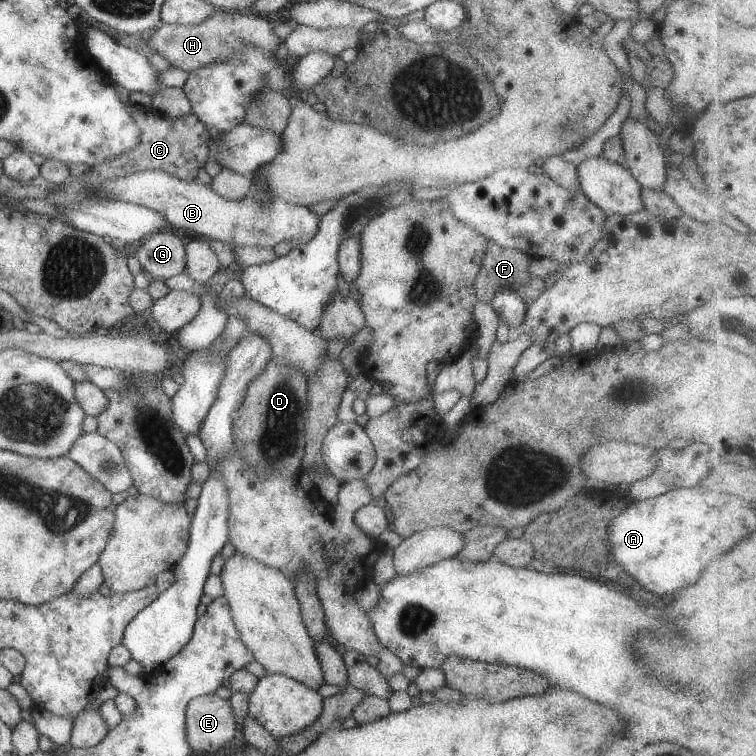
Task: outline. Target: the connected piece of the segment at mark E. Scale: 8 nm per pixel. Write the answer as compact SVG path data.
M214 694L192 698L185 709L185 738L192 752L211 755L223 749L236 733L228 699Z

